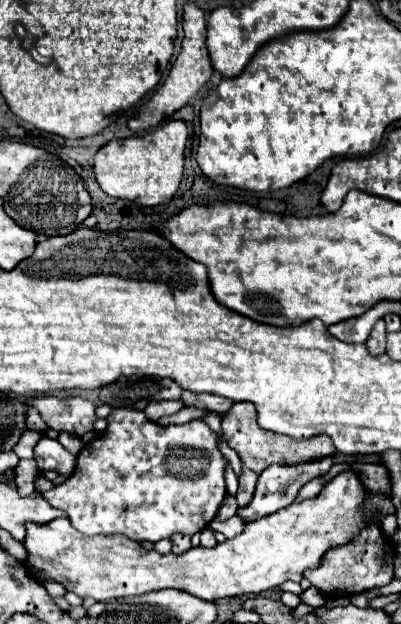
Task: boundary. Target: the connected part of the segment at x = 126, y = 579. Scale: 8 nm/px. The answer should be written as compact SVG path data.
M346 470L338 474L332 482L328 482L328 486L324 486L318 496L304 500L300 504L290 504L288 508L282 508L276 514L270 514L268 518L246 522L244 530L238 536L228 538L214 548L198 546L178 556L174 556L172 552L160 556L156 550L144 550L138 542L124 536L84 536L68 522L68 518L56 518L50 524L28 524L28 530L26 530L28 534L24 540L24 546L28 550L28 570L30 572L34 570L38 574L36 576L38 580L52 578L64 584L68 592L74 592L80 598L90 596L96 602L138 596L154 590L164 590L164 588L176 588L184 592L192 588L192 592L188 594L198 596L202 600L260 594L280 586L286 580L300 582L302 572L308 568L316 568L326 550L330 550L332 546L348 544L348 540L352 540L356 530L362 530L366 526L362 518L364 500L366 500L366 488L360 486L360 478L354 472Z

